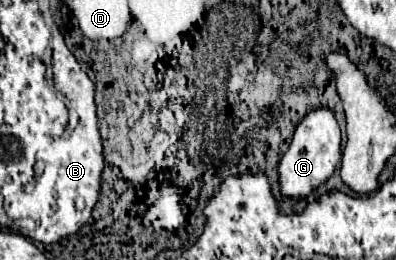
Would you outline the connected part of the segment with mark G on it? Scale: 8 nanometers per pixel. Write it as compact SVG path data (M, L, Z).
M325 106L307 112L295 130L289 150L279 162L279 182L283 196L305 198L313 188L323 184L333 174L339 160L341 160L341 132L333 112Z

